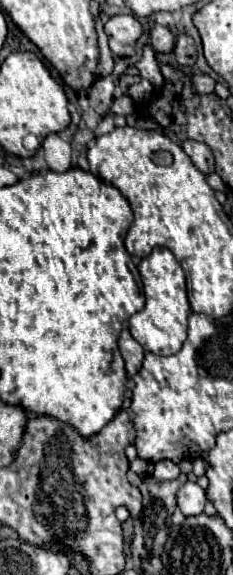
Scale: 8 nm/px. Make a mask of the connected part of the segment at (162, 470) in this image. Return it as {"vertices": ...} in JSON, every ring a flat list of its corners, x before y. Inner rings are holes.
{"vertices":[[161,460,155,464,155,470,153,470,153,476,159,478,159,480,173,480,179,476,179,466,171,460]]}

